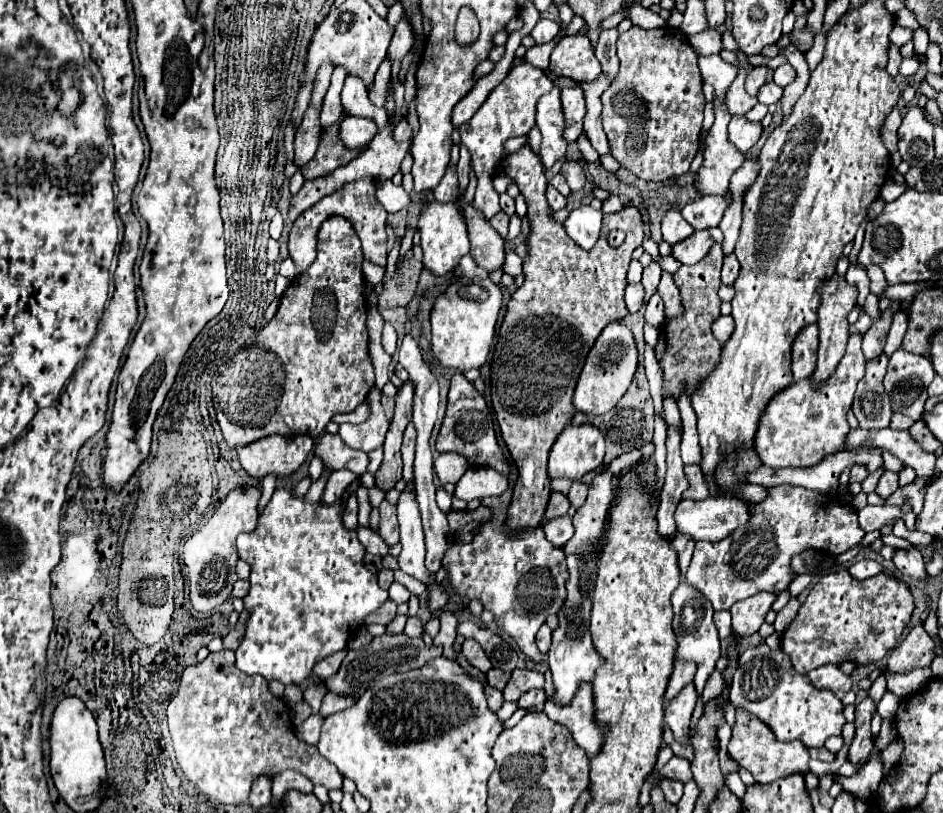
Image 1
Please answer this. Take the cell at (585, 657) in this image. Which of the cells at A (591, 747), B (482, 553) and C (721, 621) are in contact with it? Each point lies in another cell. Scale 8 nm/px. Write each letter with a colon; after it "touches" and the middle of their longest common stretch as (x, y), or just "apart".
A: touches (572, 699)
B: touches (565, 584)
C: apart

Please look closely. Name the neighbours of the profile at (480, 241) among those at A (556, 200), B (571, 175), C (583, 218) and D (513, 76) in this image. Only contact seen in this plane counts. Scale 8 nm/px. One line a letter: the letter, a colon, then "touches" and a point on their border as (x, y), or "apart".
A: apart
B: apart
C: apart
D: touches (479, 212)

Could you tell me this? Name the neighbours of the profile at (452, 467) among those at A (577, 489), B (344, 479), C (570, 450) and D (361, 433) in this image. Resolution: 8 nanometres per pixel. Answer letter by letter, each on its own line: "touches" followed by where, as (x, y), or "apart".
A: apart
B: apart
C: apart
D: apart

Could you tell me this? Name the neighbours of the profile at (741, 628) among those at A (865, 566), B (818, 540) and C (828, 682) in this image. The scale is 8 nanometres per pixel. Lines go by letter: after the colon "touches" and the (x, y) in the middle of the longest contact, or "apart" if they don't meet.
A: apart
B: touches (753, 595)
C: apart

